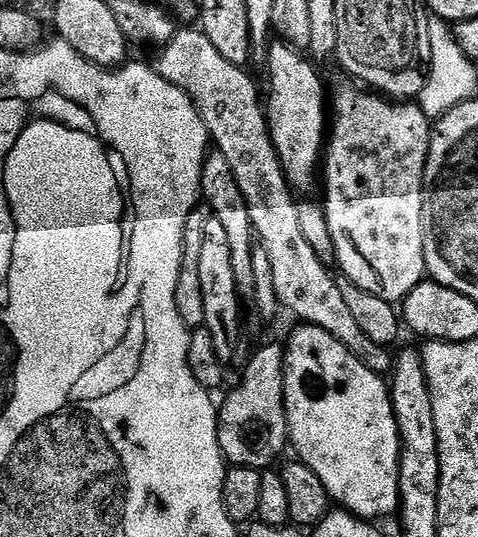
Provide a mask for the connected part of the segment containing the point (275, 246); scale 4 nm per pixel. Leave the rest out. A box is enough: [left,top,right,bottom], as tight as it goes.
[154,29,394,377]

